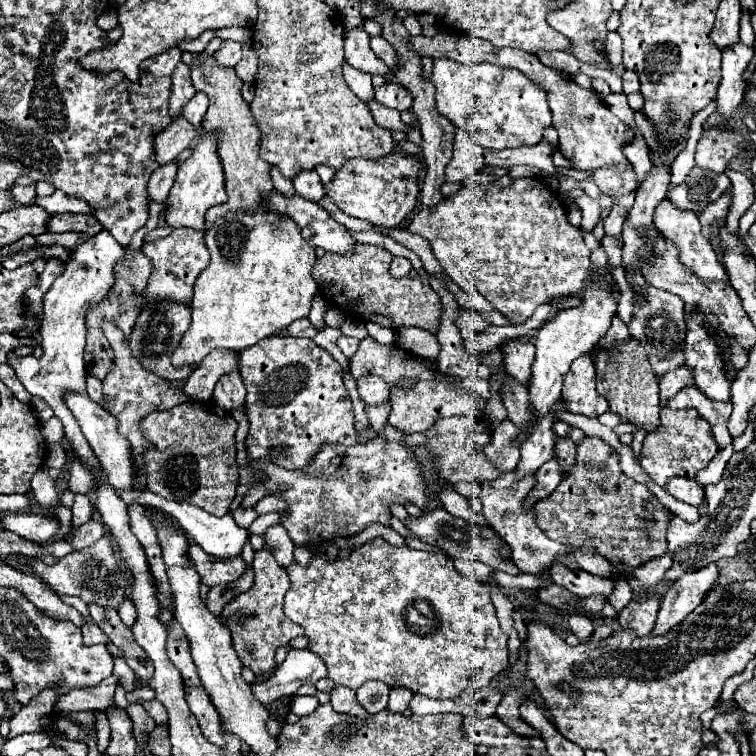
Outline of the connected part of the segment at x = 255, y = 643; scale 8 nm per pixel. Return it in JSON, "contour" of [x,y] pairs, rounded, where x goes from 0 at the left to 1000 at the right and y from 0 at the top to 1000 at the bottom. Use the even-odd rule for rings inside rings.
{"contour":[[[352,724],[349,729],[336,731],[336,774],[325,784],[317,784],[304,798],[299,798],[291,811],[291,819],[299,824],[299,829],[307,837],[307,853],[320,880],[331,882],[341,898],[365,885],[362,866],[368,856],[381,853],[394,840],[402,840],[399,827],[386,824],[373,808],[373,792],[381,776],[384,776],[384,769],[378,755],[362,742],[362,737]]]}

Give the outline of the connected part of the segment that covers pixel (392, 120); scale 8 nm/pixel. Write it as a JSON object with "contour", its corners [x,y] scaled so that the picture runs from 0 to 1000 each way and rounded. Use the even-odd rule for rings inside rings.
{"contour":[[[489,134],[487,142],[492,144],[492,152],[497,155],[497,163],[505,165],[505,168],[513,168],[513,171],[519,171],[519,173],[532,173],[532,176],[540,176],[542,171],[548,171],[548,168],[540,168],[540,165],[529,157],[526,147],[513,144],[513,142],[503,139],[500,134]]]}

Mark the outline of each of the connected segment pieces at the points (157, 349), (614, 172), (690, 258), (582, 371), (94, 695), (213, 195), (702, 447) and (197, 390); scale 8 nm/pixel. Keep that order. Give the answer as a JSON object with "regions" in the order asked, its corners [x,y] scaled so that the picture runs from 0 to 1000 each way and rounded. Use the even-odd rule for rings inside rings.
{"regions":[[[[212,398],[212,403],[193,403],[180,425],[177,440],[169,448],[175,470],[183,475],[185,483],[190,483],[190,488],[209,496],[212,501],[220,501],[228,507],[241,507],[251,496],[254,488],[228,485],[225,472],[228,472],[230,462],[238,456],[238,448],[249,433],[251,433],[251,406],[249,403],[228,403],[225,398]]],[[[791,224],[783,229],[791,250],[810,263],[810,276],[799,292],[799,306],[807,313],[820,313],[823,295],[836,274],[841,255],[841,231],[831,224]]],[[[878,263],[878,266],[873,269],[873,276],[868,276],[865,298],[870,300],[873,308],[878,308],[878,313],[881,313],[884,319],[889,319],[889,321],[894,324],[899,348],[907,351],[910,356],[915,356],[921,366],[926,366],[929,372],[952,372],[952,374],[966,377],[963,358],[960,358],[960,353],[947,343],[947,335],[944,335],[944,329],[942,329],[939,319],[931,319],[931,313],[926,313],[926,292],[923,292],[923,287],[921,287],[918,282],[894,276],[889,269],[884,269],[884,263]]],[[[778,470],[757,480],[746,501],[743,528],[749,528],[751,544],[770,546],[775,552],[791,552],[804,544],[804,533],[788,520],[788,488]]],[[[146,893],[143,898],[132,901],[124,909],[103,909],[93,911],[90,917],[79,919],[74,927],[77,940],[103,943],[103,940],[122,940],[122,938],[140,938],[146,933],[146,925],[151,919],[151,909],[156,903],[156,896]]],[[[275,173],[267,176],[259,194],[254,197],[254,205],[235,221],[233,239],[222,258],[222,282],[220,295],[225,300],[254,300],[254,303],[272,303],[270,300],[270,284],[278,274],[299,266],[299,250],[296,250],[296,224],[294,213],[288,208],[288,176]]],[[[873,541],[873,573],[860,573],[849,591],[849,618],[865,634],[868,642],[881,644],[889,631],[918,634],[926,620],[931,620],[947,602],[950,589],[937,578],[937,560],[923,552],[921,541],[889,544]]],[[[280,464],[275,470],[275,478],[270,478],[270,483],[262,483],[254,491],[254,496],[241,509],[241,517],[249,525],[254,525],[257,530],[275,530],[275,528],[280,528],[286,504],[294,496],[312,491],[312,485],[315,485],[315,478],[312,478],[312,472],[307,472],[307,467]]]]}

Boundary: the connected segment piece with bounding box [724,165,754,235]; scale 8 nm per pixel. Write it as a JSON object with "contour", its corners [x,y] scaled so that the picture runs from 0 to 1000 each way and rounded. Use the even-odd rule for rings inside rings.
{"contour":[[[966,218],[960,221],[958,229],[966,234],[968,247],[971,247],[971,253],[968,253],[971,269],[968,269],[968,274],[966,274],[966,282],[963,282],[963,287],[960,287],[960,298],[958,298],[958,300],[971,311],[971,308],[976,306],[976,292],[979,292],[979,287],[981,287],[981,284],[995,274],[995,269],[997,269],[997,247],[995,247],[995,239],[992,239],[984,229],[971,226]]]}

